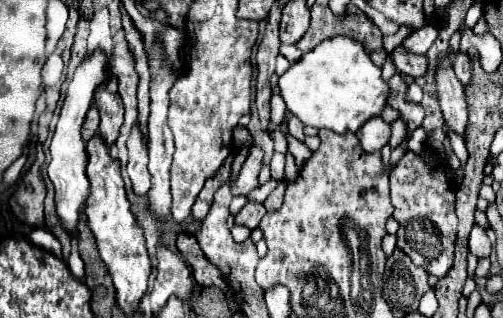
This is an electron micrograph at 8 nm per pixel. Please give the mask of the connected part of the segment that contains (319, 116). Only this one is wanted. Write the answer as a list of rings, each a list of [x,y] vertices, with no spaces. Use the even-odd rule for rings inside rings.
[[[333,36],[295,60],[279,78],[279,90],[287,110],[305,126],[327,128],[337,134],[357,132],[357,138],[367,152],[381,150],[389,142],[389,124],[383,118],[371,118],[381,114],[389,86],[381,80],[381,68],[371,62],[361,42],[349,36]]]

